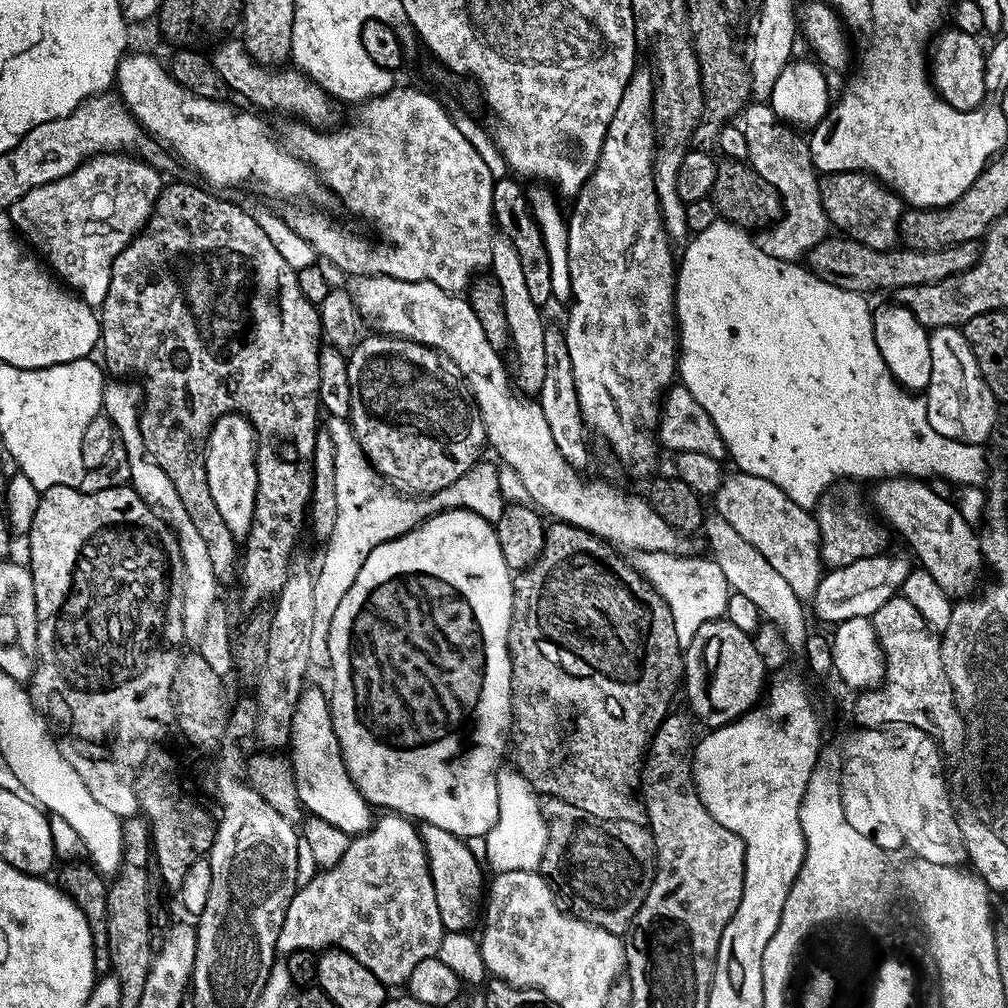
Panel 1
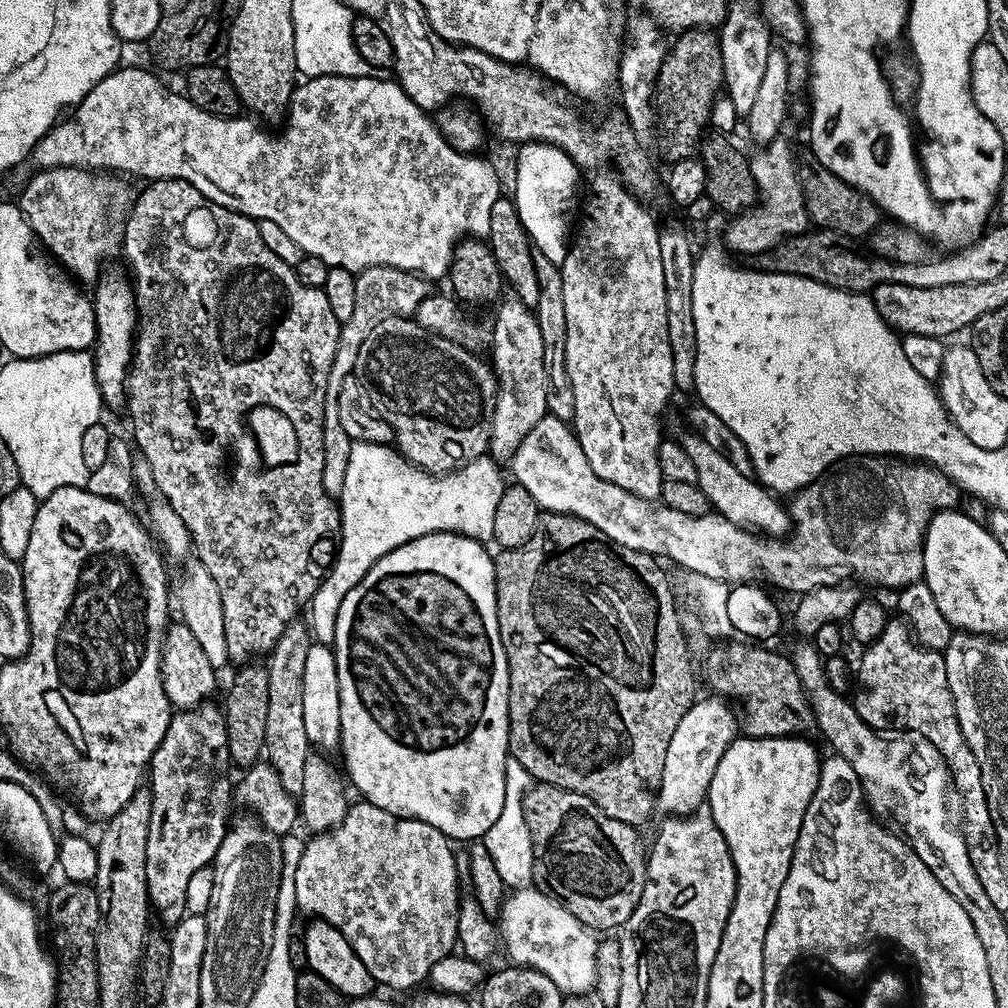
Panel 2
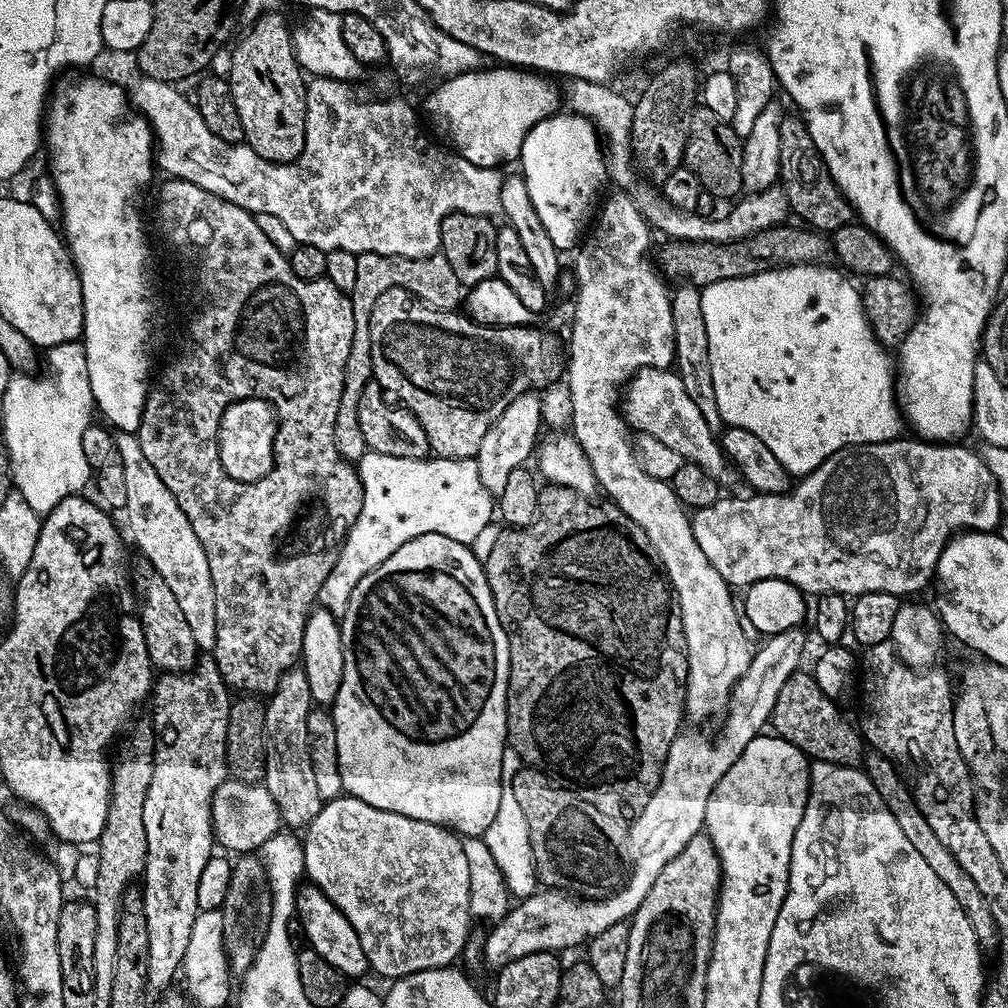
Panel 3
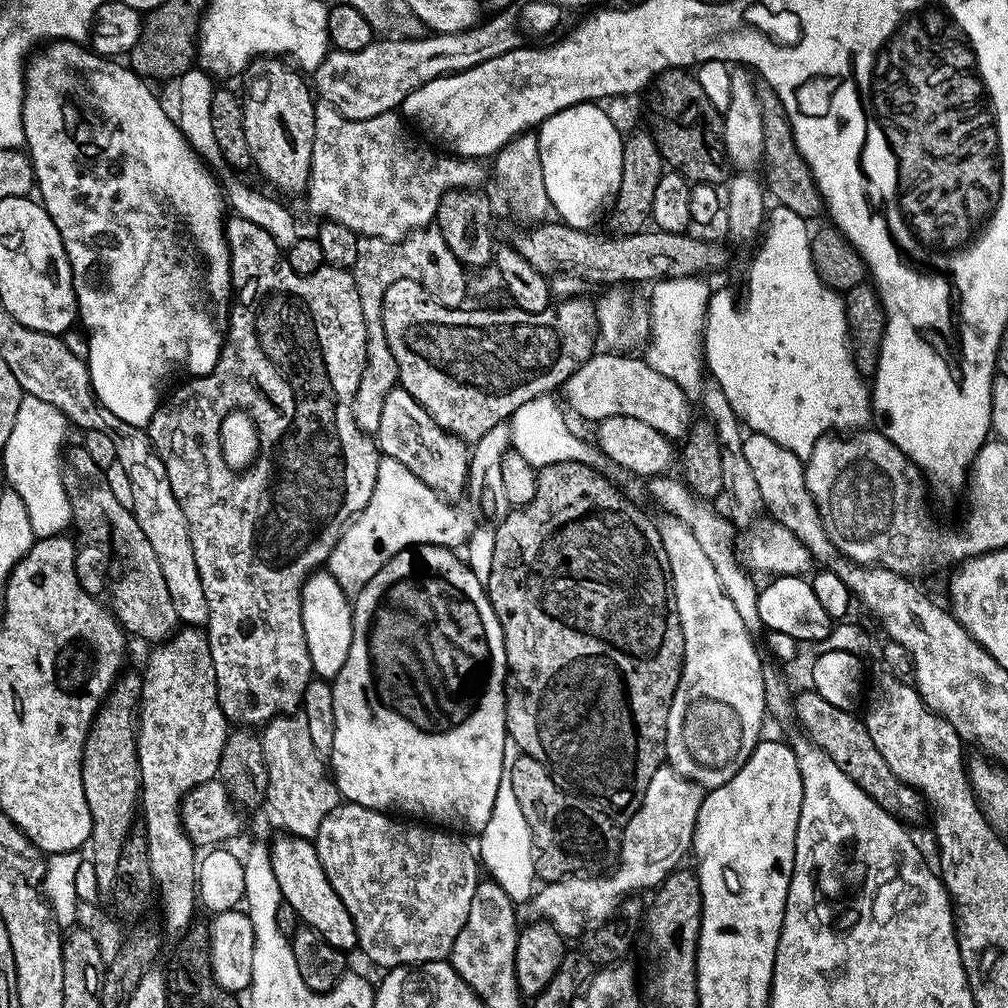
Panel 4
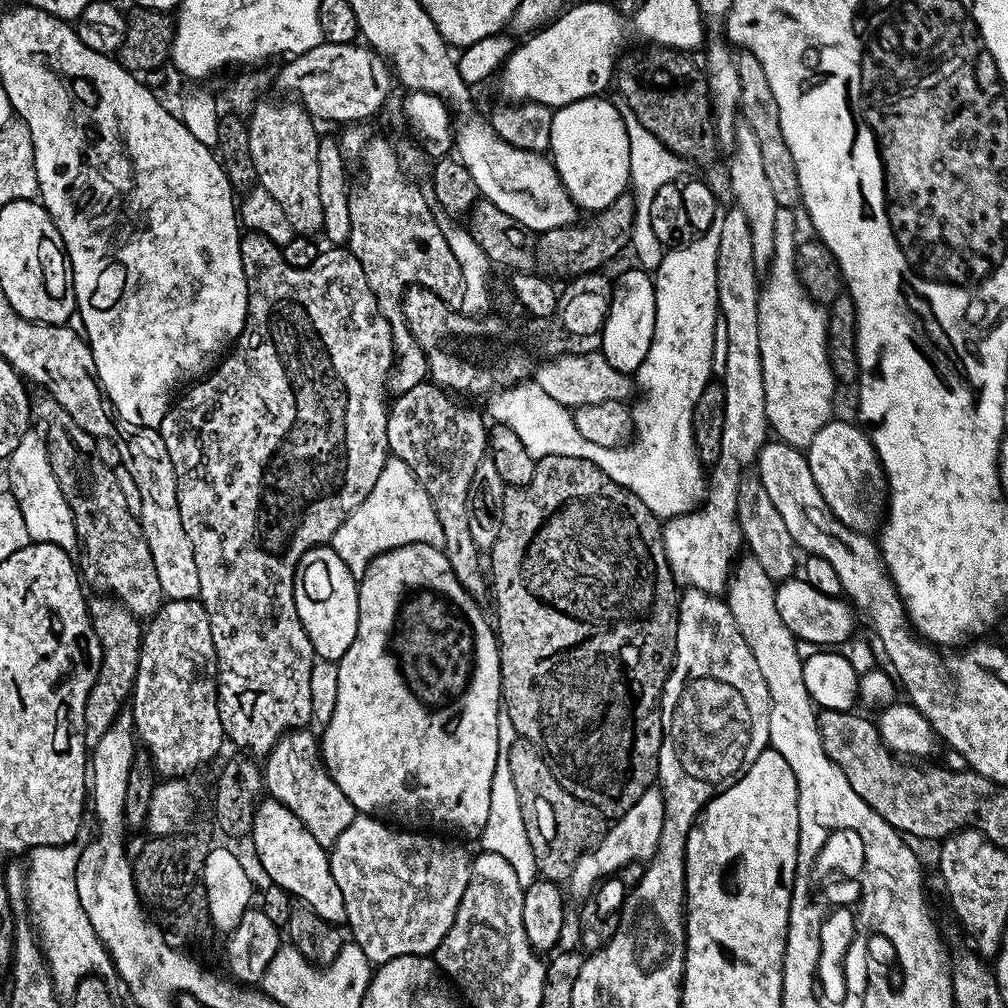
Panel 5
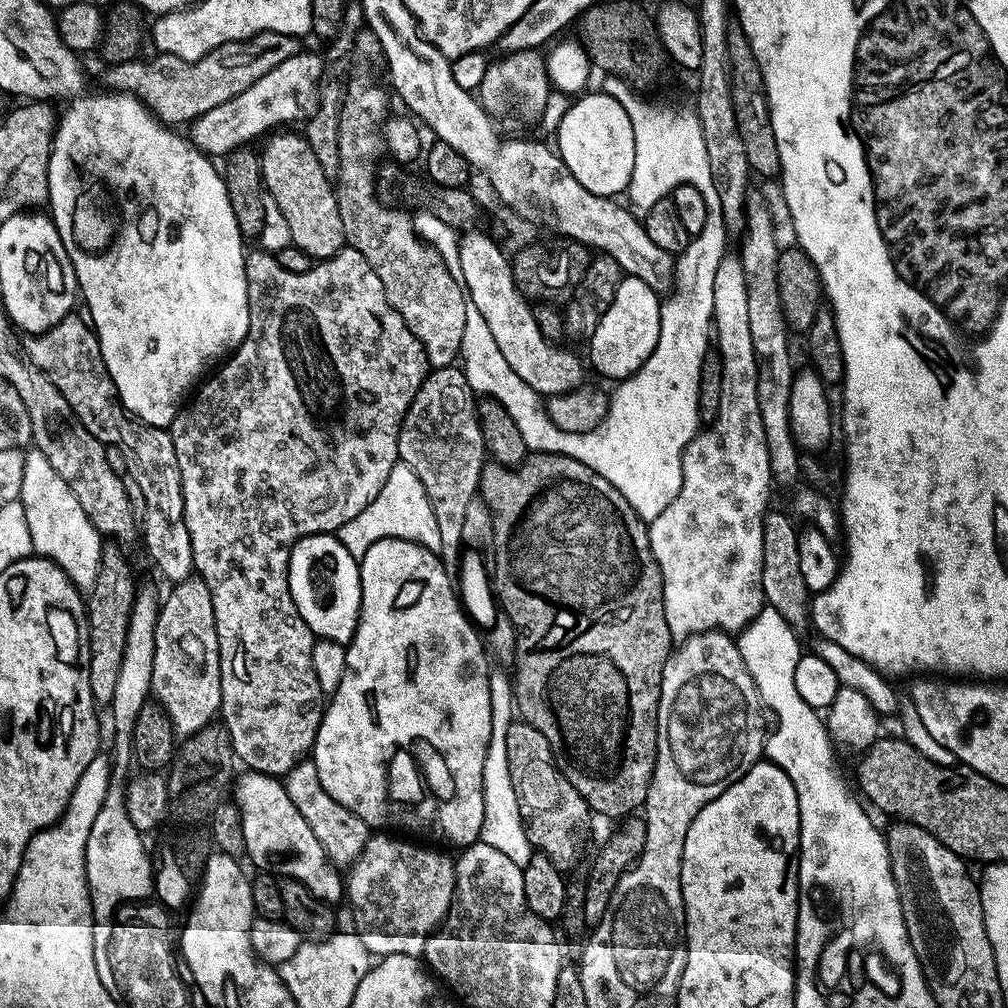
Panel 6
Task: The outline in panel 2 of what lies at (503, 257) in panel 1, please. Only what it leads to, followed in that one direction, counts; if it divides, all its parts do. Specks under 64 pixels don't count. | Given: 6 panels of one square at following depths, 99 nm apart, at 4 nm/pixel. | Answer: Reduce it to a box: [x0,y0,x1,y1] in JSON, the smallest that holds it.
[488,300,549,464]

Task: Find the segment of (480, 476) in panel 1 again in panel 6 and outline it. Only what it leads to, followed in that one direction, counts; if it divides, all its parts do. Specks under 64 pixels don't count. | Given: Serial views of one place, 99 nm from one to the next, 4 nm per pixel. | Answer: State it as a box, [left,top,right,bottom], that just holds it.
[338,462,442,562]

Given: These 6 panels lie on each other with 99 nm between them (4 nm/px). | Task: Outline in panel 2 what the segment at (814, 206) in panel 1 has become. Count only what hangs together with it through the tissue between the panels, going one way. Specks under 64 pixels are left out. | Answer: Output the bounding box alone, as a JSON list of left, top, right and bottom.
[723,138,810,258]

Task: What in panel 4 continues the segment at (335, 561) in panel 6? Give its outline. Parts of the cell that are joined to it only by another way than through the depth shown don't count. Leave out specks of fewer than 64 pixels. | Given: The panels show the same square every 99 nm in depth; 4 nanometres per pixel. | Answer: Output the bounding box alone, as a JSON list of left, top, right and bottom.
[300,570,352,681]

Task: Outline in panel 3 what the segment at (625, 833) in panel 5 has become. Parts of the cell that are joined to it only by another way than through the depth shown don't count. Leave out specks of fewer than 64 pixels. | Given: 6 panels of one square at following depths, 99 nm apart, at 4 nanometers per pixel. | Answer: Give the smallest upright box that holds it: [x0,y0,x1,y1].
[482,627,804,970]

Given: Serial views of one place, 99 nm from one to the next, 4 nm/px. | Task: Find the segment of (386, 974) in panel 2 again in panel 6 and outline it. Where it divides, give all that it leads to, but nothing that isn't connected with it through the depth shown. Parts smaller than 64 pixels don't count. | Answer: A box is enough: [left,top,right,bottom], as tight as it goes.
[346,834,456,958]

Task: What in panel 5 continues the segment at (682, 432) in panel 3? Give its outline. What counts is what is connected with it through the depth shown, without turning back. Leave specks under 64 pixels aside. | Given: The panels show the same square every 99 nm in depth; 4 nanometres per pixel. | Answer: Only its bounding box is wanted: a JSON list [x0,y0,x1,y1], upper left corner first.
[534,350,634,410]

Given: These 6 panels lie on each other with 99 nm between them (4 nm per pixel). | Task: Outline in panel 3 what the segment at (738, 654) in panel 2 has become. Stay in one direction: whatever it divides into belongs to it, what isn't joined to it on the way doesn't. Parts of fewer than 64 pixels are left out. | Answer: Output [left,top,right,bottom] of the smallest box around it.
[770,670,866,766]

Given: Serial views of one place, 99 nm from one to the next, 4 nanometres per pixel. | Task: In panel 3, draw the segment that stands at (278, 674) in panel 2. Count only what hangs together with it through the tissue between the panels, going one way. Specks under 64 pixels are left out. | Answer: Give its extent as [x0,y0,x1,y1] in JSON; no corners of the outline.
[262,666,322,830]

